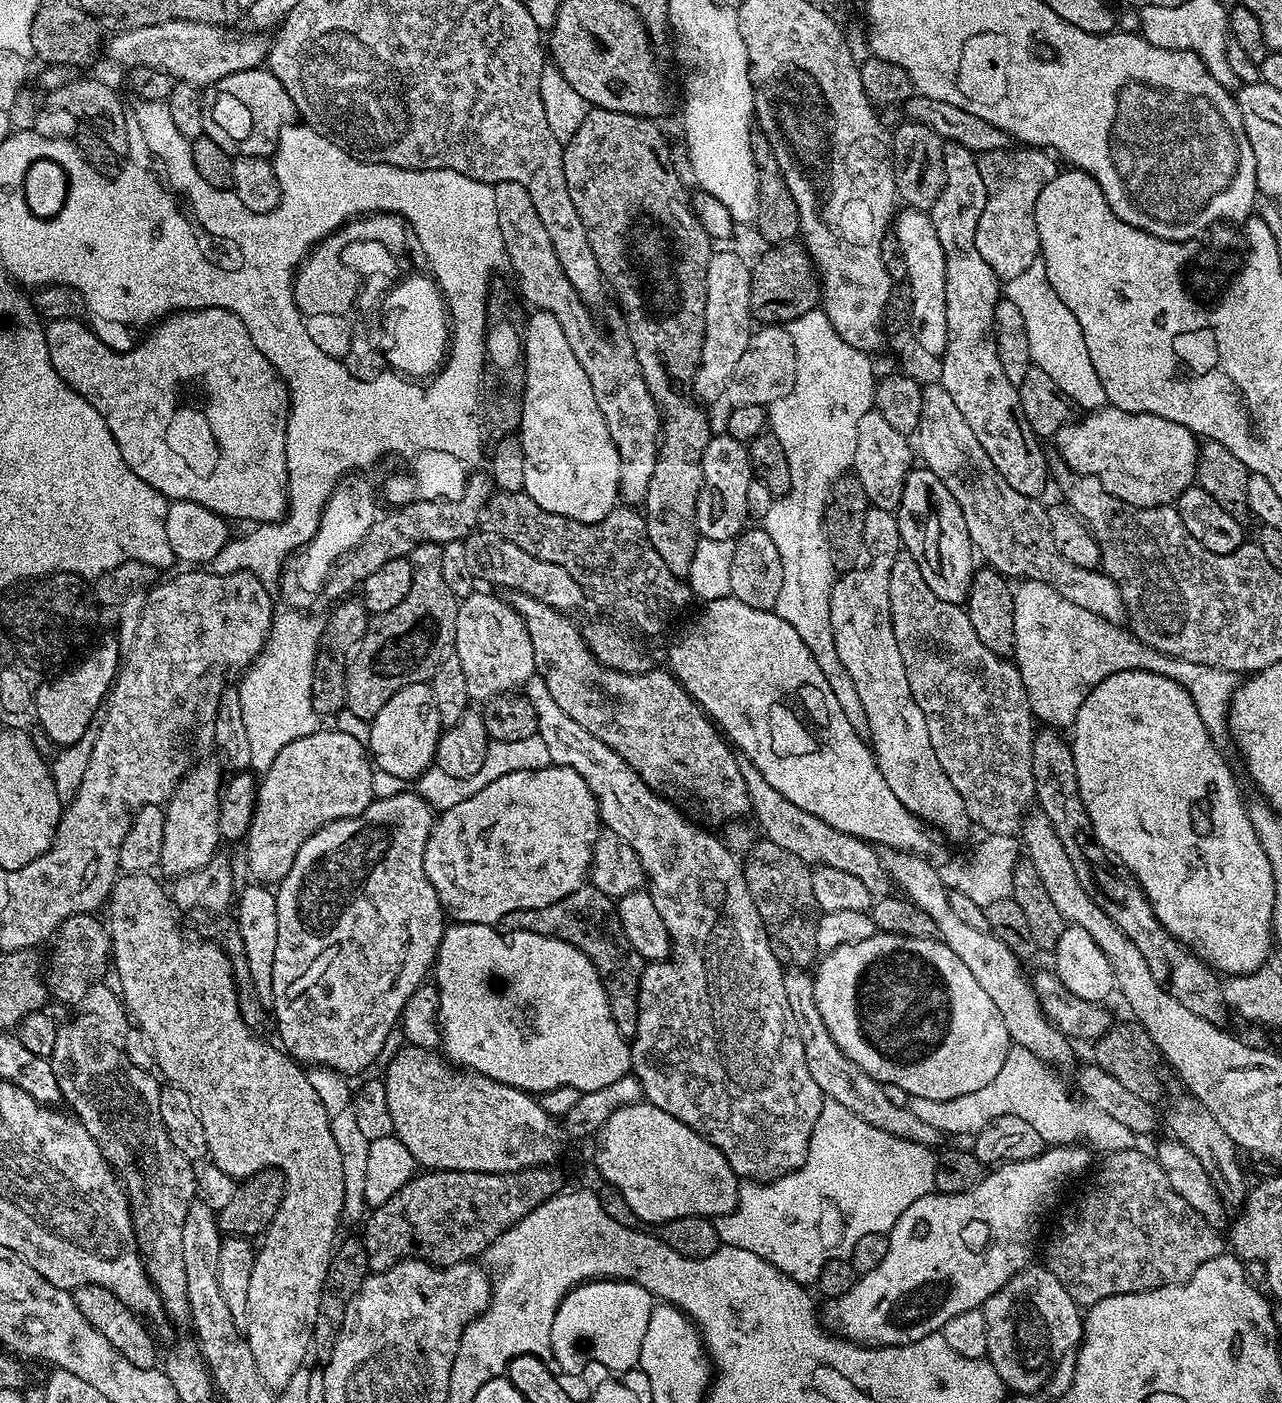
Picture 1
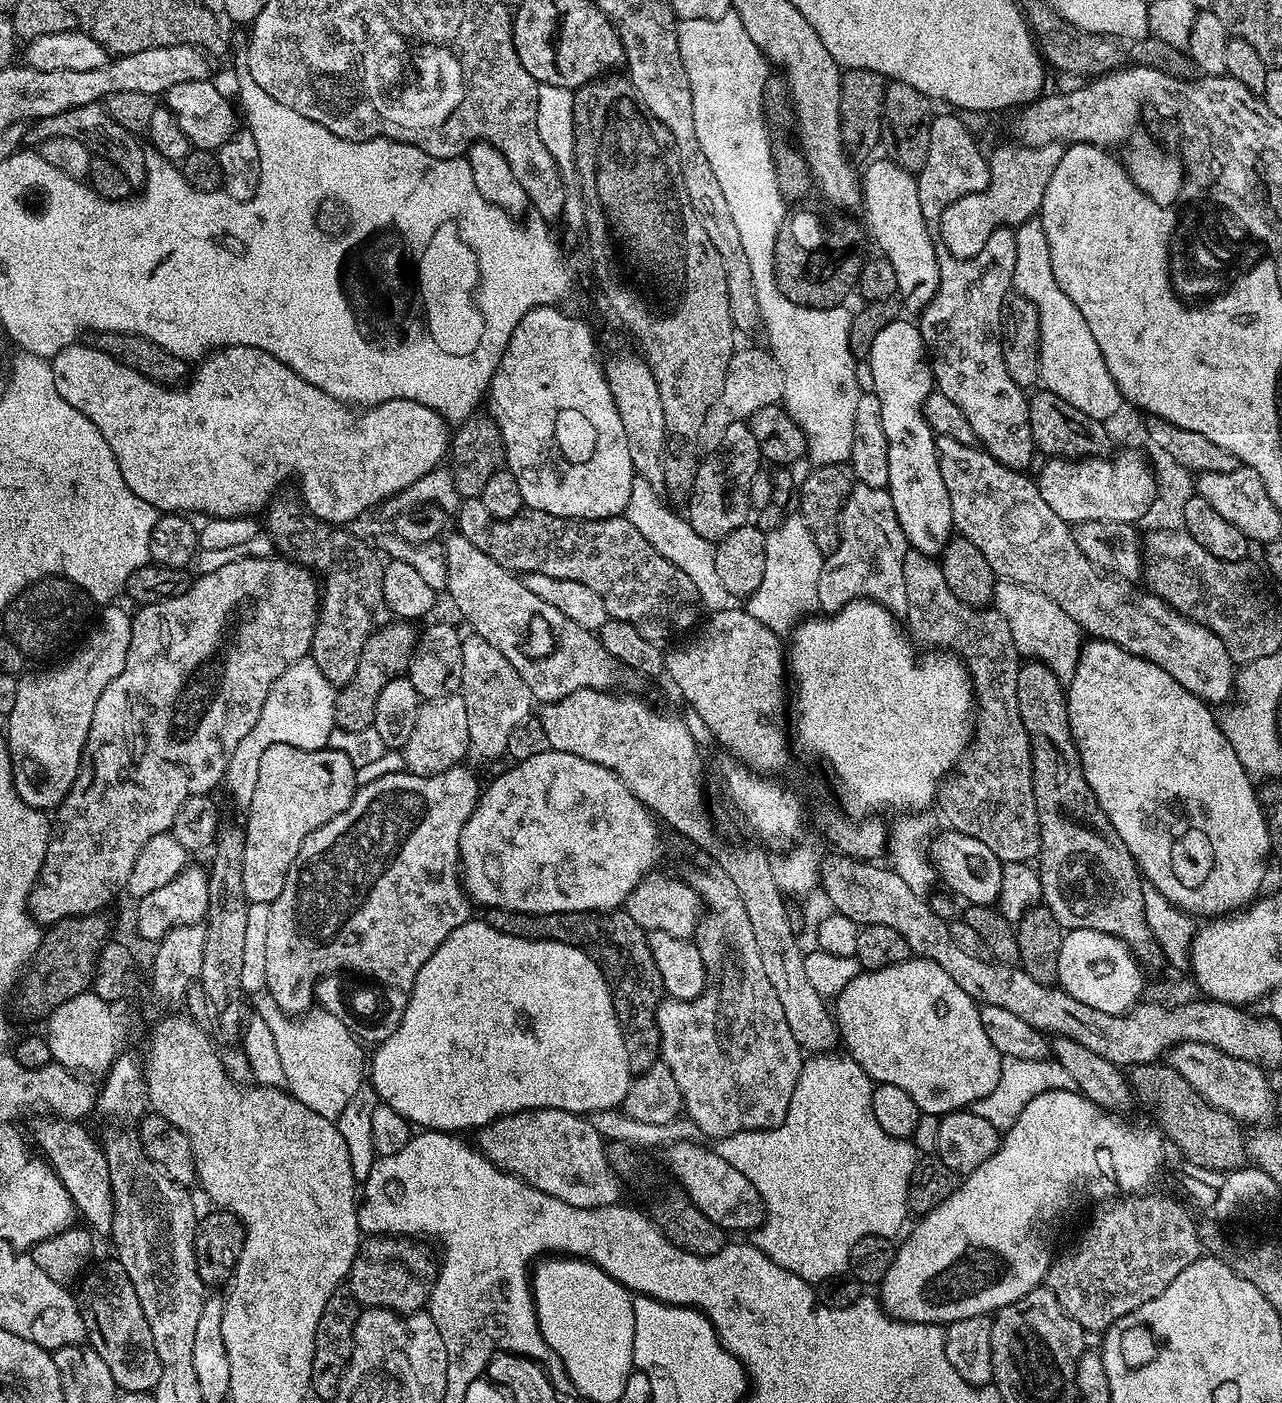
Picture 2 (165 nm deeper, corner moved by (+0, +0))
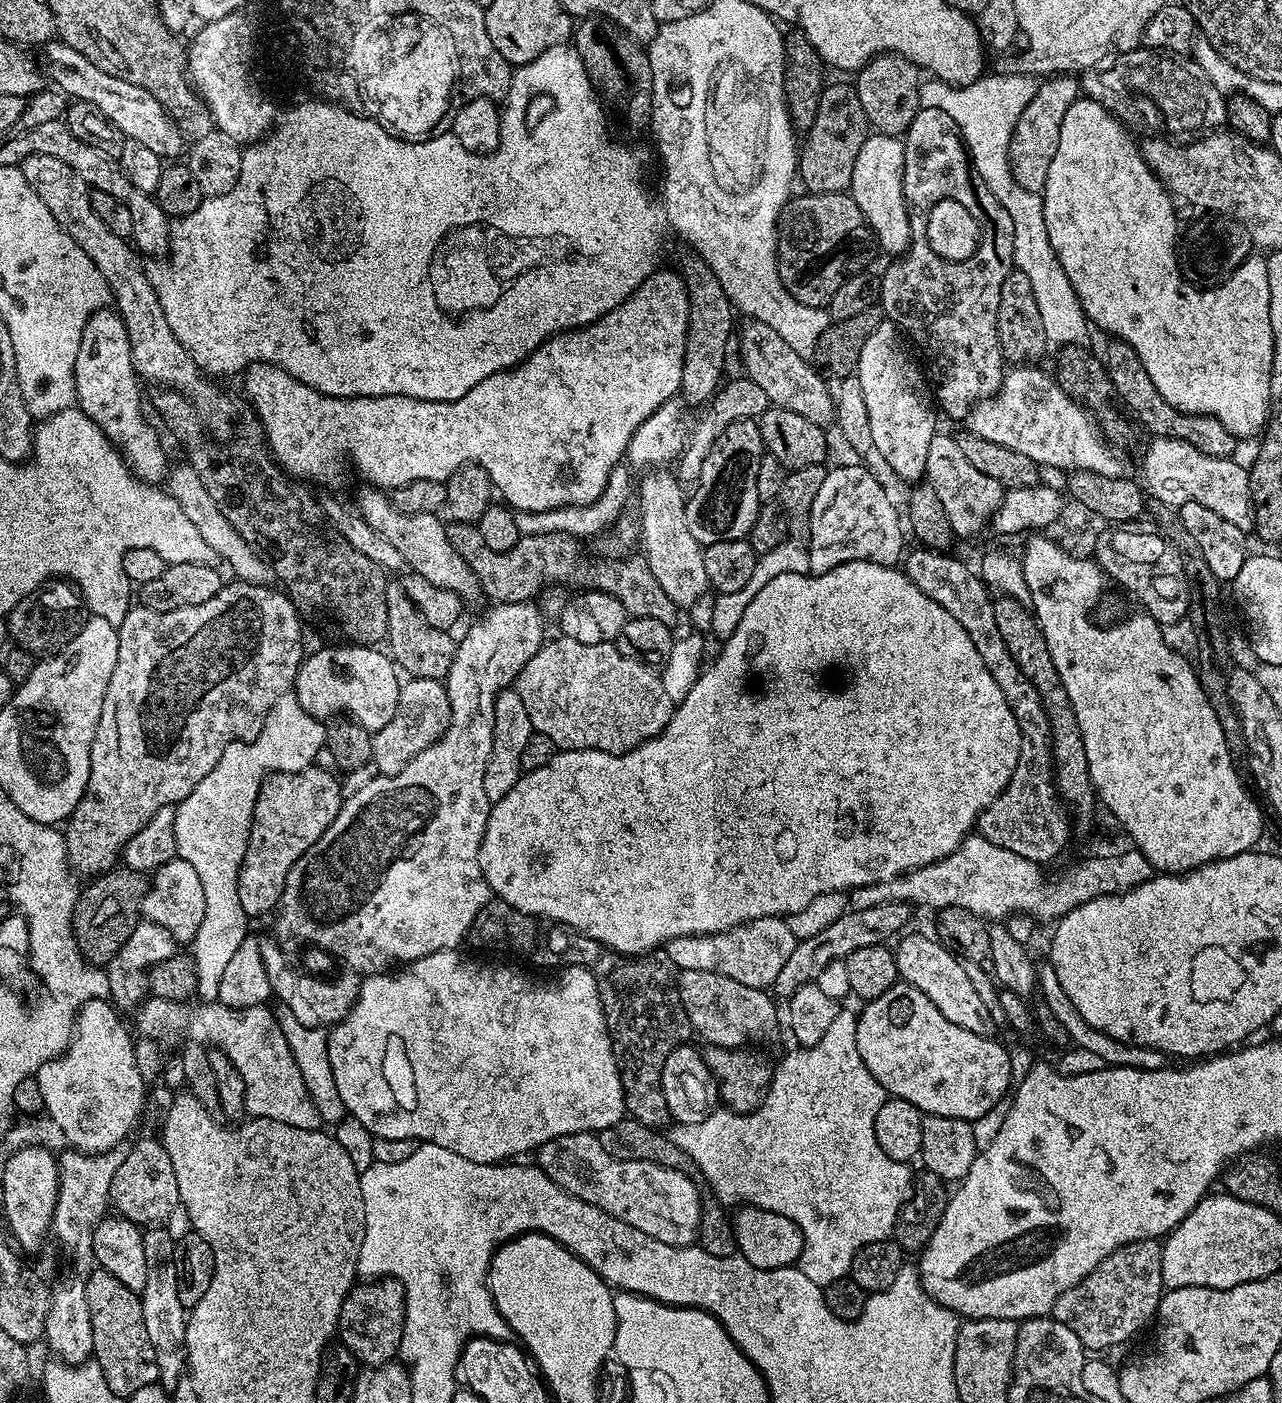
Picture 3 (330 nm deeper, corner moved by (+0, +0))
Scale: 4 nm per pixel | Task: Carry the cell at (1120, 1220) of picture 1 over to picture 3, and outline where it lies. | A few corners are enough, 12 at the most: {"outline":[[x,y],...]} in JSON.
{"outline":[[1162,1244],[1102,1258],[1051,1317],[1085,1349],[1124,1344],[1157,1315]]}

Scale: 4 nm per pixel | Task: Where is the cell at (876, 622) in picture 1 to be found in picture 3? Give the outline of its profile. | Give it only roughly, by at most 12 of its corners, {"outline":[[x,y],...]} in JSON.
{"outline":[[829,467],[808,572],[899,565],[901,513],[870,469]]}

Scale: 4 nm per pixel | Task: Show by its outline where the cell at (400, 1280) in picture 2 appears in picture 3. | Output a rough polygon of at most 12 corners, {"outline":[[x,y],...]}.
{"outline":[[357,1283],[340,1307],[339,1343],[361,1365],[400,1351],[404,1290]]}

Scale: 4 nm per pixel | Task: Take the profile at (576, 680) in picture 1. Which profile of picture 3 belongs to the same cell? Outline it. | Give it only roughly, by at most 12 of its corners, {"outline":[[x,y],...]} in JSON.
{"outline":[[364,486],[355,511],[422,578],[481,595],[437,513],[400,512]]}

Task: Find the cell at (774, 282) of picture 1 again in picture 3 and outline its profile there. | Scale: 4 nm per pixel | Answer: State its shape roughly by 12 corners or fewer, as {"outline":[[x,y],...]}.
{"outline":[[848,192],[789,199],[776,265],[827,309],[874,237]]}

